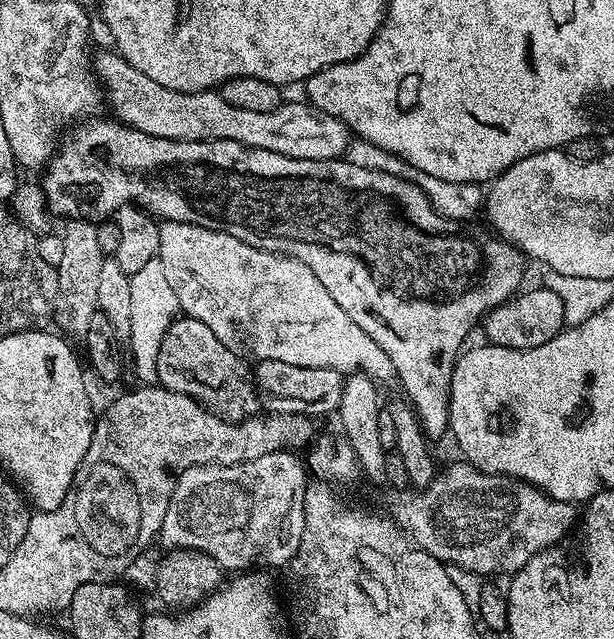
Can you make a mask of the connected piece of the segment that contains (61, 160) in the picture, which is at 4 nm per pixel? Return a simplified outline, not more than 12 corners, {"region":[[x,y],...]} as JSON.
{"region":[[85,119],[58,218],[140,205],[311,267],[449,433],[526,258],[344,159]]}

